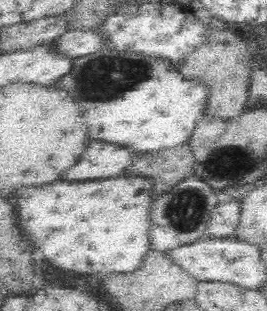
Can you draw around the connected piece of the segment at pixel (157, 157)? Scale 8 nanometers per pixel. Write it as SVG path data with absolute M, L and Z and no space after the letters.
M187 143L173 149L143 153L124 170L123 175L152 178L155 181L153 196L159 198L182 180L195 176L195 156Z

